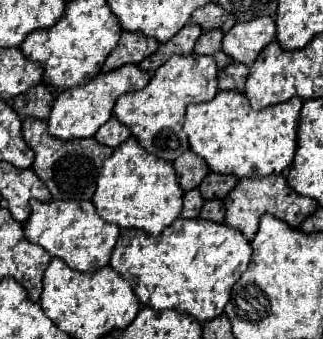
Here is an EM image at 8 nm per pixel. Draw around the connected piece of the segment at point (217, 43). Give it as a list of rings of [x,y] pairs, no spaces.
[[[215,29],[215,31],[205,31],[205,33],[199,37],[197,45],[195,45],[195,53],[215,57],[219,69],[227,67],[227,65],[233,61],[233,59],[223,51],[221,39],[223,39],[223,31],[217,31],[217,29]]]

